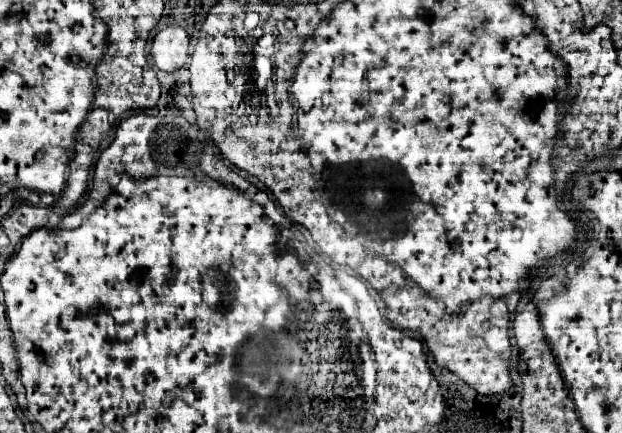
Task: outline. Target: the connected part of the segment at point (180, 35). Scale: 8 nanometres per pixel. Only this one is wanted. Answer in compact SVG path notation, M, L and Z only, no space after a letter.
M166 27L156 33L152 41L154 65L162 71L176 71L186 63L190 37L182 27Z

